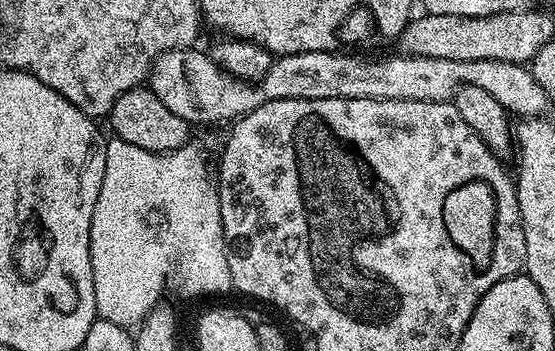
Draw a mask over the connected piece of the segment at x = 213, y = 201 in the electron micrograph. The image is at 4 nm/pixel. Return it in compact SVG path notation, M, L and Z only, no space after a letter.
M111 137L107 141L104 180L100 184L100 196L96 196L90 229L90 259L98 317L127 328L137 327L163 301L162 293L169 278L182 286L186 294L222 294L231 289L216 182L211 167L210 170L206 167L201 148L194 145L157 154L119 138Z

